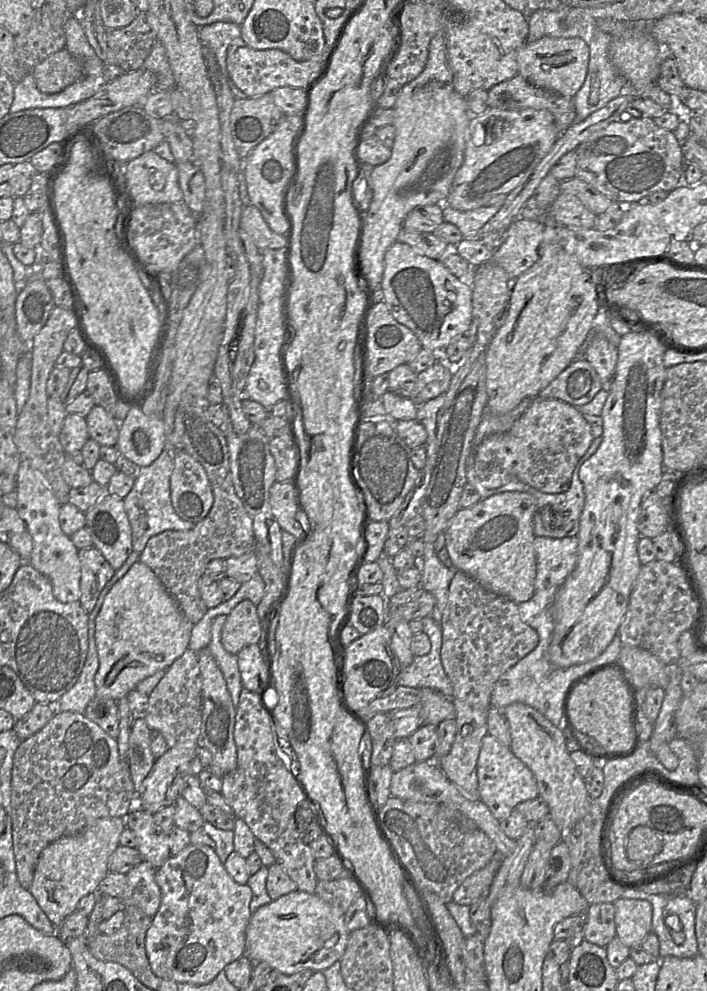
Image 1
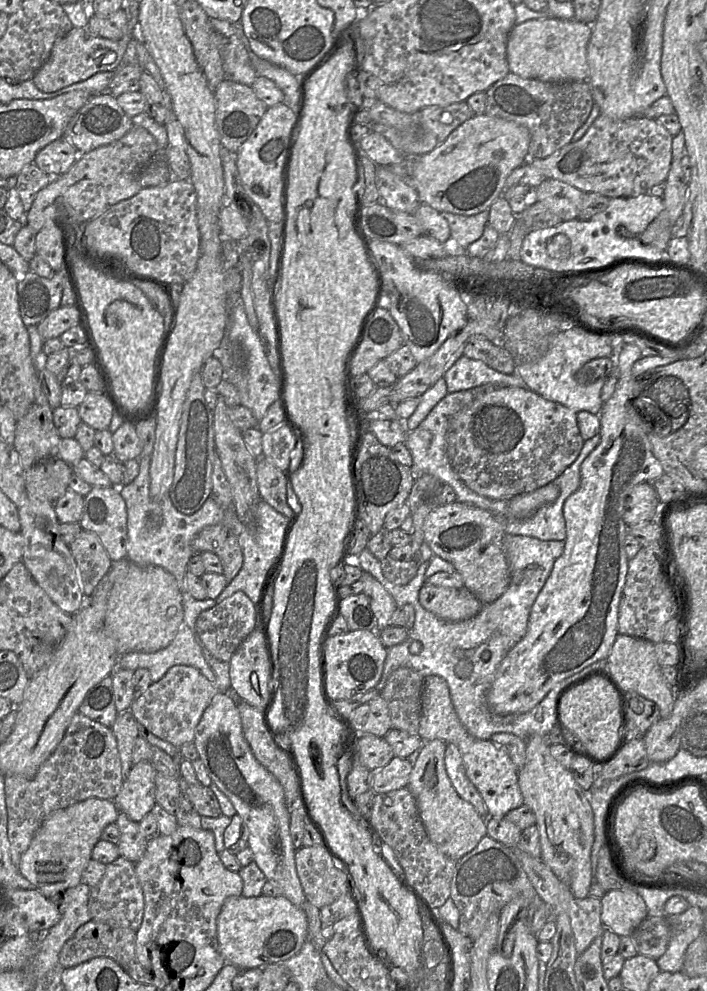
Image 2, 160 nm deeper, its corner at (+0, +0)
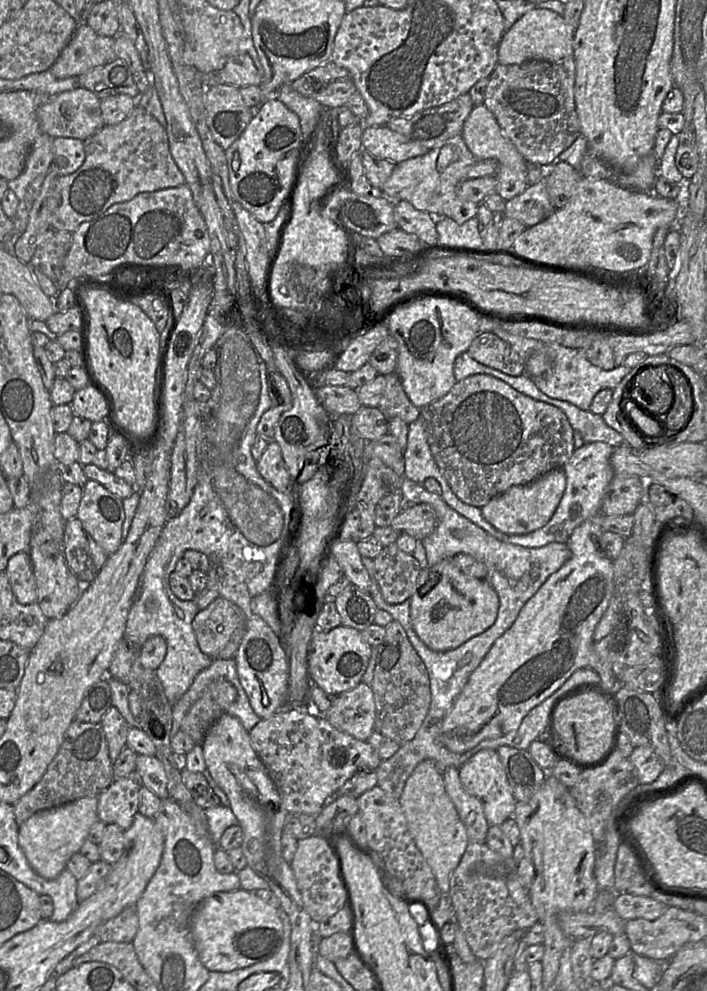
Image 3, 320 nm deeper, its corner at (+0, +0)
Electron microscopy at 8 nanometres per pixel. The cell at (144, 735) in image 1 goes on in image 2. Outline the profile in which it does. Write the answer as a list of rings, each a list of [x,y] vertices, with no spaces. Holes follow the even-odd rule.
[[[130,711],[120,712],[117,713],[111,731],[117,742],[122,774],[125,778],[133,767],[132,750],[134,742],[139,736],[138,722]]]

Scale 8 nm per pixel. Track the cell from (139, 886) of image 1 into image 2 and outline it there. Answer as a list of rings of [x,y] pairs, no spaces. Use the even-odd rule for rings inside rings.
[[[118,857],[106,865],[100,882],[90,887],[88,909],[92,920],[105,923],[113,928],[127,928],[137,931],[144,916],[144,895],[135,873],[135,864]]]

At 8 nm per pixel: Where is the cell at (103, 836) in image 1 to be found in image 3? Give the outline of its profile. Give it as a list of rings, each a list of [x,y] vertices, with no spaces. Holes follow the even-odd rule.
[[[83,797],[36,812],[21,824],[18,843],[35,872],[43,878],[54,879],[66,869],[68,860],[88,839],[92,825],[99,821],[97,806],[97,797]]]

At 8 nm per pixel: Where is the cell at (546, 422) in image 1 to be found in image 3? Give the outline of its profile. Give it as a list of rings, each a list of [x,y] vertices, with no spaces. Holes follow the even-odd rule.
[[[487,374],[471,375],[457,382],[444,397],[421,408],[420,416],[426,423],[427,440],[433,458],[452,491],[461,501],[477,508],[482,508],[490,500],[504,493],[512,486],[531,483],[554,469],[562,469],[576,450],[574,430],[562,410],[545,402],[537,401],[517,391],[506,382]]]

